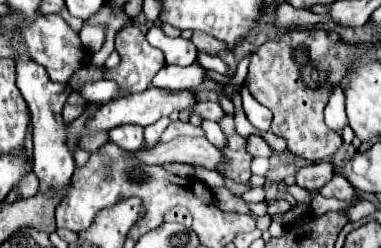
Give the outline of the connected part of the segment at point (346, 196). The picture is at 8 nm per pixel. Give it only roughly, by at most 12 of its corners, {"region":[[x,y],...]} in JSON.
{"region":[[335,174],[319,192],[325,198],[353,202],[355,188]]}

